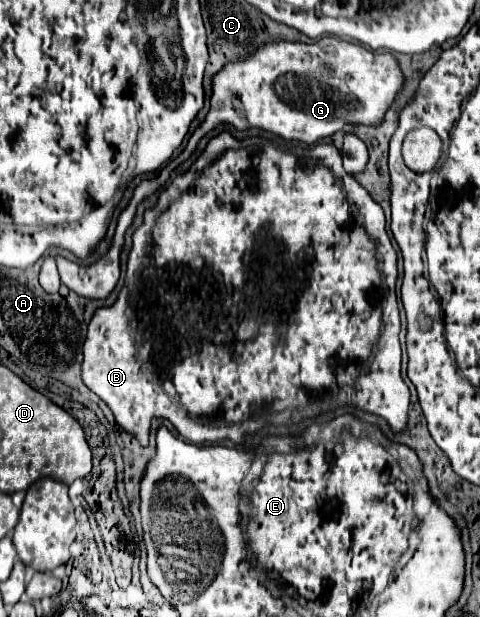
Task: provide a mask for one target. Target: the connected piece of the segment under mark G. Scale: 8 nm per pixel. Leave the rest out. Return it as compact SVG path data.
M323 37L317 43L275 43L275 45L265 45L263 49L257 49L257 53L253 53L251 57L247 57L247 61L241 63L233 63L227 65L223 71L219 71L213 77L213 97L211 97L211 109L203 121L203 125L191 135L188 140L187 147L163 168L163 171L149 181L141 181L139 187L135 189L129 205L123 209L123 213L119 215L117 221L117 229L113 235L113 245L109 249L109 253L105 257L101 257L97 263L93 263L91 267L81 267L77 263L71 263L63 257L57 257L57 267L59 267L59 275L61 275L61 283L67 285L71 291L75 291L81 297L87 299L107 299L111 295L111 291L115 289L119 277L121 277L121 249L123 249L123 241L125 241L125 231L133 225L137 207L143 199L151 197L167 179L169 173L175 170L179 165L185 162L193 151L197 149L197 143L209 133L213 131L217 125L227 123L233 125L237 131L245 131L245 129L263 129L269 133L275 133L287 141L303 141L307 145L331 137L333 133L341 131L347 123L353 125L381 125L385 119L387 109L391 107L391 103L395 101L397 93L403 89L405 85L405 75L397 63L397 59L391 53L375 53L365 49L363 45L357 43L349 43L349 41L341 41L337 37Z

